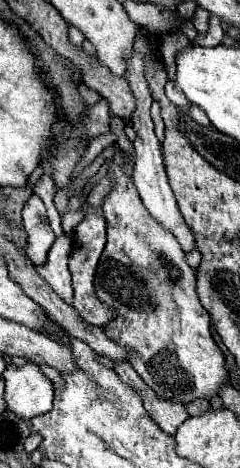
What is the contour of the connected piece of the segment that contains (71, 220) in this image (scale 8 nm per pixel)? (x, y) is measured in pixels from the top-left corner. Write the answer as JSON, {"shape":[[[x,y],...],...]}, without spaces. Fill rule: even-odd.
{"shape":[[[77,209],[77,211],[67,211],[63,217],[61,217],[61,223],[63,223],[63,233],[71,235],[73,227],[87,215],[85,209]]]}

